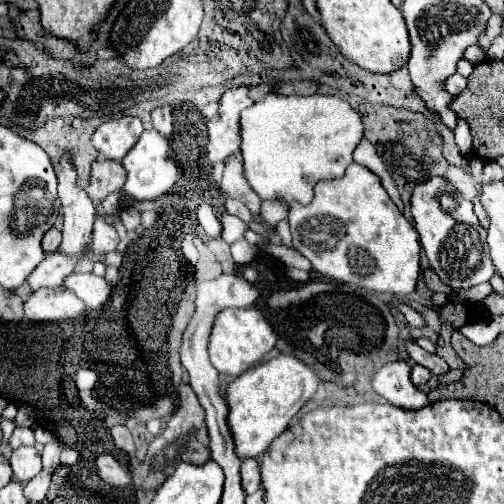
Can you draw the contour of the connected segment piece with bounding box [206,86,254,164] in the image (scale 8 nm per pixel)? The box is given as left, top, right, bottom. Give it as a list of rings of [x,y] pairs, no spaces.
[[[248,86],[230,88],[220,100],[218,114],[208,122],[208,160],[212,164],[224,162],[230,154],[240,150],[238,120],[240,112],[254,104],[248,96]]]

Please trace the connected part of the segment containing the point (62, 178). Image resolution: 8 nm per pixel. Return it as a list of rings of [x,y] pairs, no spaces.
[[[66,152],[58,162],[58,194],[62,200],[62,244],[60,250],[68,256],[78,256],[88,244],[96,208],[88,194],[76,186],[78,176],[72,164],[72,152]]]

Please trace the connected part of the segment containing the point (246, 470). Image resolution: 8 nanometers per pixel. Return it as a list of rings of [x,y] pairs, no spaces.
[[[242,460],[242,488],[246,494],[260,488],[260,468],[256,460]]]

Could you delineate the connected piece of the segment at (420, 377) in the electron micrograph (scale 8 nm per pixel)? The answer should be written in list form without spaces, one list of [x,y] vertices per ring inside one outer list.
[[[414,364],[412,366],[412,382],[416,384],[416,386],[420,386],[420,384],[426,384],[428,382],[428,378],[430,378],[430,370],[428,368],[424,368],[424,366],[418,366],[418,364]]]

